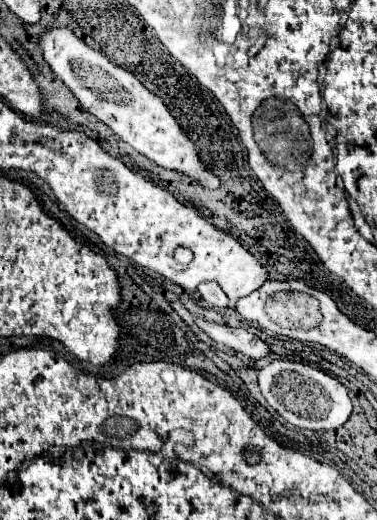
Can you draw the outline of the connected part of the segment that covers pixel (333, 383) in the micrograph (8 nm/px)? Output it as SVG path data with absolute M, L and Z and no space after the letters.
M275 359L257 371L257 381L267 403L293 427L301 429L337 429L351 415L351 399L347 389L331 375L305 363Z

